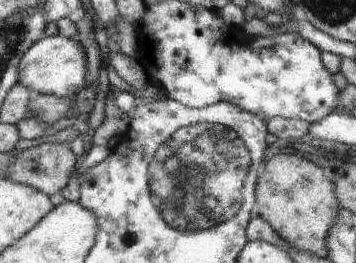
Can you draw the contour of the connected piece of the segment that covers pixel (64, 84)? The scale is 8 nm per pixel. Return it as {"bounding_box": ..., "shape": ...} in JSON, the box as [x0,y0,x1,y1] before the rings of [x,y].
{"bounding_box":[18,34,87,98],"shape":[[[62,34],[44,36],[21,55],[18,84],[39,94],[56,95],[61,98],[74,97],[86,86],[86,67],[87,55],[77,37],[70,39]]]}

